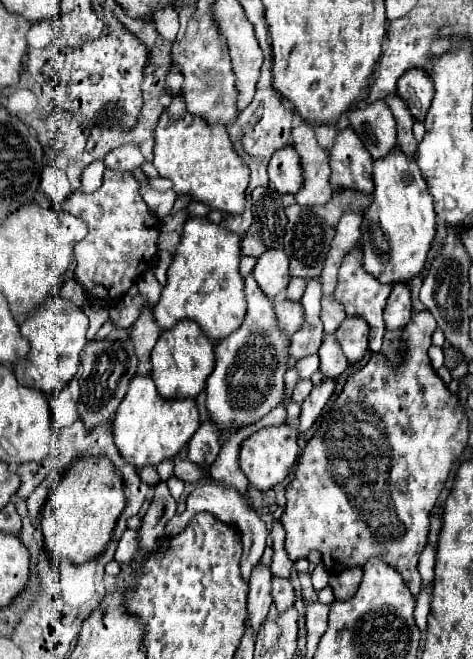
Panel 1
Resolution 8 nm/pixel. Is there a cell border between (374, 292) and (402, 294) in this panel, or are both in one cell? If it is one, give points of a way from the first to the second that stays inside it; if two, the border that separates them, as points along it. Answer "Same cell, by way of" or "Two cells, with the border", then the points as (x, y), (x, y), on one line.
Two cells, with the border (387, 330), (385, 328), (384, 323), (384, 309), (386, 308), (388, 297), (389, 294), (392, 292), (392, 289), (394, 288), (394, 284)

